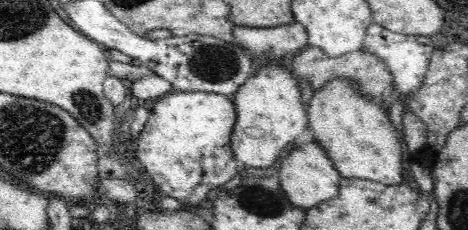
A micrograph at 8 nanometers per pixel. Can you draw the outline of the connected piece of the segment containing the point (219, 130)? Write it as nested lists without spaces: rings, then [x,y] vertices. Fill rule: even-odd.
[[[178,91],[167,93],[150,103],[151,113],[137,139],[136,156],[154,184],[165,196],[177,198],[182,204],[198,204],[212,199],[217,187],[234,181],[237,162],[231,148],[231,135],[237,110],[231,97],[215,92]]]

